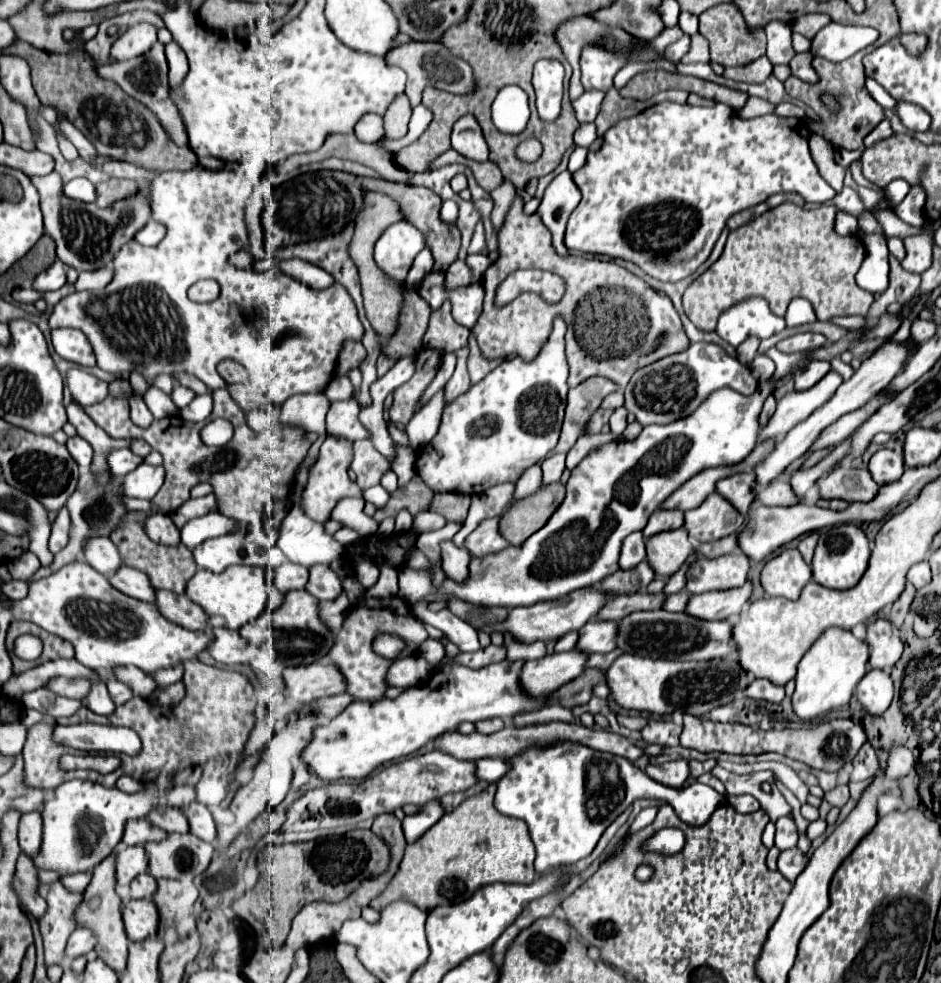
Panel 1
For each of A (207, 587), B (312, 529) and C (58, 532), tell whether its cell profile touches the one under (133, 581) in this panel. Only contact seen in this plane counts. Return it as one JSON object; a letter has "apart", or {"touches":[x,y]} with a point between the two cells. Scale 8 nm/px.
{"A":"apart","B":"apart","C":"apart"}

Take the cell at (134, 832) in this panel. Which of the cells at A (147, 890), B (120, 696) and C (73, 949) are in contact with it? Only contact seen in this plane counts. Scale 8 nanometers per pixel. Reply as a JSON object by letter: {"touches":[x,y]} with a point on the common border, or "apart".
{"A":"apart","B":"apart","C":"apart"}

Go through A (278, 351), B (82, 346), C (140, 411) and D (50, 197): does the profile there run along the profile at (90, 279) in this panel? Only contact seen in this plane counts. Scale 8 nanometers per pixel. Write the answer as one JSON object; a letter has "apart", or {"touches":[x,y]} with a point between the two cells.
{"A":{"touches":[105,286]},"B":"apart","C":"apart","D":{"touches":[95,269]}}

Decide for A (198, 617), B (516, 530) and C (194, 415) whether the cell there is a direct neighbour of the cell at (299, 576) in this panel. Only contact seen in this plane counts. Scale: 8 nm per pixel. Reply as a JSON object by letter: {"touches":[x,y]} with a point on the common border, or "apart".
{"A":"apart","B":"apart","C":"apart"}

